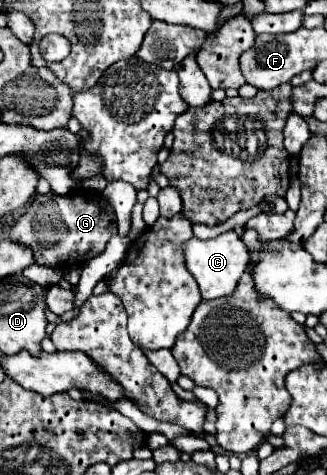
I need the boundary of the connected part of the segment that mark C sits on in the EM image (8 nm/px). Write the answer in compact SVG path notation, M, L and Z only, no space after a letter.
M227 231L205 241L193 237L191 241L187 241L187 245L183 245L183 253L185 253L185 265L189 273L195 277L203 299L217 299L231 295L237 287L237 281L241 279L241 275L249 265L247 245L235 231Z

